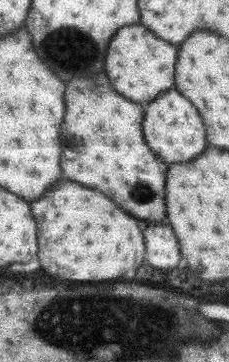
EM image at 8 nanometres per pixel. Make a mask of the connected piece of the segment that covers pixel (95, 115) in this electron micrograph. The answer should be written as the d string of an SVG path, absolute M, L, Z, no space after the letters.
M103 72L69 82L65 102L69 102L69 114L65 114L65 126L61 126L61 138L65 138L65 158L61 158L65 178L105 190L105 194L117 198L129 214L137 214L141 220L165 220L167 164L153 154L143 140L141 120L145 106L119 96Z

